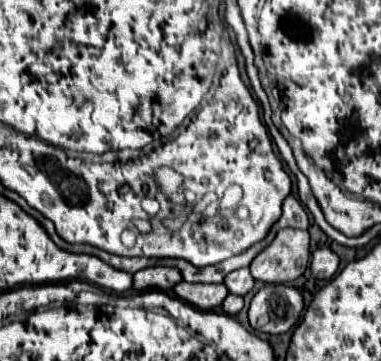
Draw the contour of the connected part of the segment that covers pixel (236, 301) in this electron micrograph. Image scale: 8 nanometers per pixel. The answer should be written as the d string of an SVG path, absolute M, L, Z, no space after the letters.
M227 295L227 299L223 301L223 311L229 315L237 315L241 309L243 309L243 297Z

